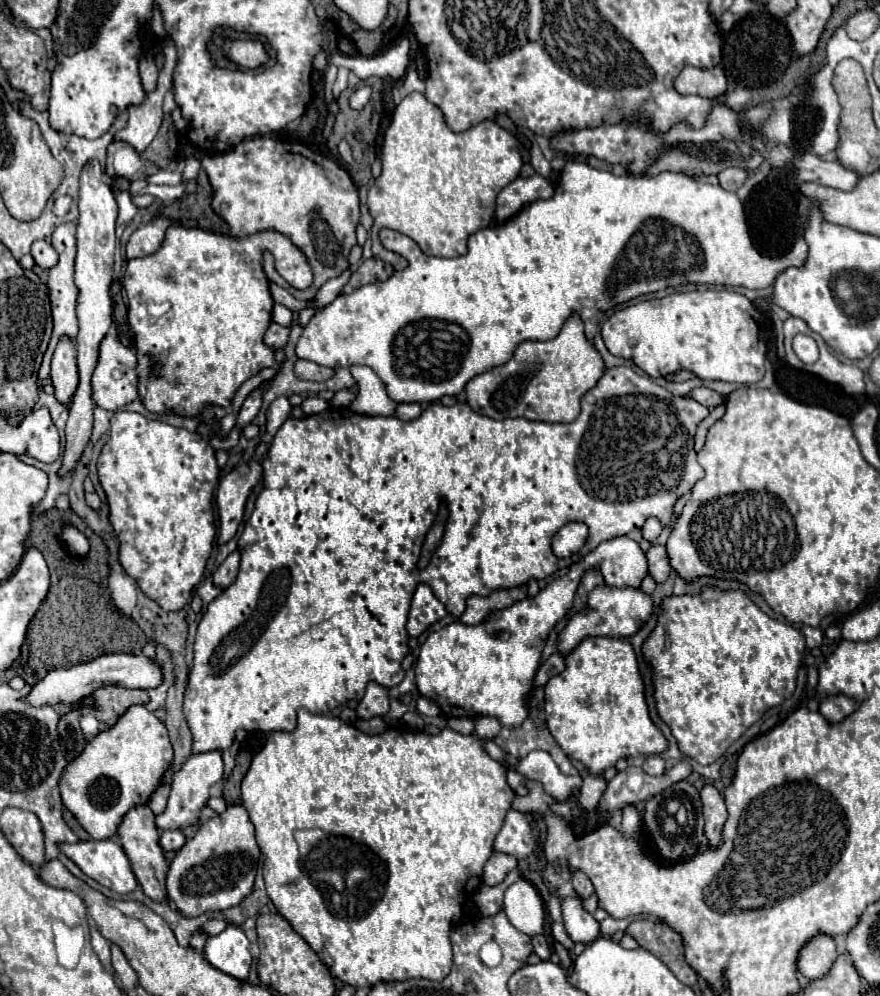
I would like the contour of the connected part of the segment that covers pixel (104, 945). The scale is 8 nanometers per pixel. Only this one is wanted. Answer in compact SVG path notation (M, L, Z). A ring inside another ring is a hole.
M94 924L90 926L90 940L92 940L92 948L96 950L100 962L104 964L104 968L112 972L112 966L110 966L110 942L96 930Z

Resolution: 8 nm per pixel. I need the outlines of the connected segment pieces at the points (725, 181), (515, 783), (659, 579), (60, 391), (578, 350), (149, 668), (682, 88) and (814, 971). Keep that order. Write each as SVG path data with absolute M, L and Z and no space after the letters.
M726 168L718 174L718 180L720 180L720 186L724 190L738 190L744 180L746 180L748 172L746 170L740 170L740 168Z
M508 770L508 772L506 772L506 778L508 778L508 784L510 784L512 790L516 790L518 794L526 794L526 788L524 788L524 782L522 782L522 780L524 780L522 774Z
M652 546L648 552L646 552L646 558L648 558L648 574L656 580L656 584L662 584L666 582L672 566L668 562L668 554L666 554L666 548L664 546Z
M62 338L54 356L52 356L52 372L50 372L56 400L64 406L72 402L72 396L78 388L78 366L76 366L76 346L72 340Z
M574 314L552 340L522 342L514 356L466 384L466 404L478 414L494 420L528 418L542 422L572 422L580 414L580 398L596 386L604 372L604 362L592 342L584 336L584 324Z
M106 654L100 656L88 664L70 666L70 668L58 668L48 672L42 680L38 680L30 692L24 696L24 702L32 706L52 706L60 708L60 704L72 704L88 694L92 694L98 686L124 686L124 688L156 688L160 684L160 668L154 660L148 660L146 656L136 654Z
M720 64L714 66L712 70L686 66L674 80L674 88L680 94L698 94L702 98L716 98L726 92L726 74Z
M818 934L802 948L798 958L798 970L808 980L822 978L832 968L836 956L838 956L836 942L826 934Z

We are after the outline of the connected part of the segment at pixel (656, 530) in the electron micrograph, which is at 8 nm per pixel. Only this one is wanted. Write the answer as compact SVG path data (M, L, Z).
M648 518L648 522L646 522L646 524L644 524L644 528L642 528L644 538L646 538L648 542L654 542L654 540L660 536L660 532L662 532L660 522L658 522L656 518Z

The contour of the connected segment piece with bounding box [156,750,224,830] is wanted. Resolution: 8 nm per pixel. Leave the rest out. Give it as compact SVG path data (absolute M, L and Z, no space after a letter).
M218 750L204 752L204 754L192 754L186 760L186 764L174 774L168 806L160 816L156 816L156 826L162 830L184 830L188 826L198 824L200 812L210 798L208 790L212 784L222 780L222 772L224 772L224 764L222 764L222 756Z

